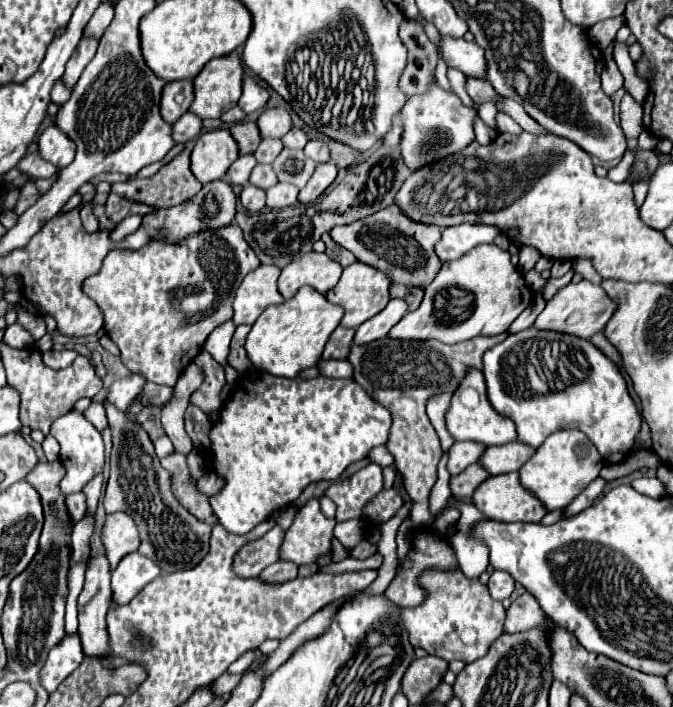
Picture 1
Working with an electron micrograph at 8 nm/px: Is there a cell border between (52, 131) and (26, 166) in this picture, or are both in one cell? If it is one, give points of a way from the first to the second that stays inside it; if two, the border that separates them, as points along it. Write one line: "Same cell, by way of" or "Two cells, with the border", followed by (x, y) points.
Two cells, with the border (38, 151), (41, 155), (41, 158), (44, 158), (45, 160), (52, 162), (55, 166), (59, 166), (60, 169)

